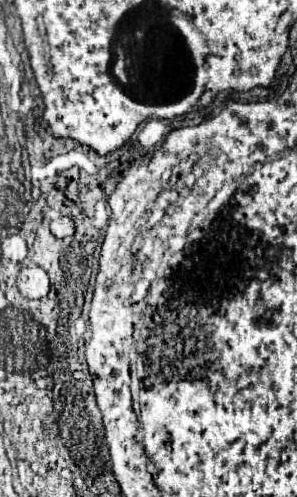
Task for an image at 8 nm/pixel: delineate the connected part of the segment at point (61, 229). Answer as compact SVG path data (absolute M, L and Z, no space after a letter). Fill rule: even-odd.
M59 216L57 220L51 222L51 232L57 236L57 238L67 238L75 232L75 224L69 216Z

